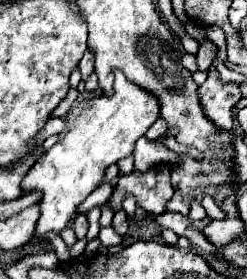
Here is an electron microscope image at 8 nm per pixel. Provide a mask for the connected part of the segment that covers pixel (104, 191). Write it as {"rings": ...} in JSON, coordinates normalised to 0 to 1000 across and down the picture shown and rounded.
{"rings":[[[417,652],[417,659],[377,688],[377,703],[360,703],[360,717],[344,717],[344,724],[336,724],[328,753],[312,753],[312,760],[344,760],[344,753],[368,753],[368,746],[385,746],[385,738],[425,731],[425,724],[433,724],[433,710],[449,703],[449,688],[457,688],[449,652]]]}

